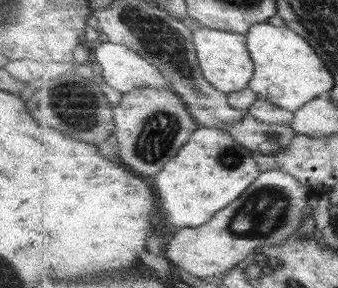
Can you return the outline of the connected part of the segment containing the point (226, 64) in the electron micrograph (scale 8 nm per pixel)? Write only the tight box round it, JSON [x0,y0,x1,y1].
[193,26,256,93]

